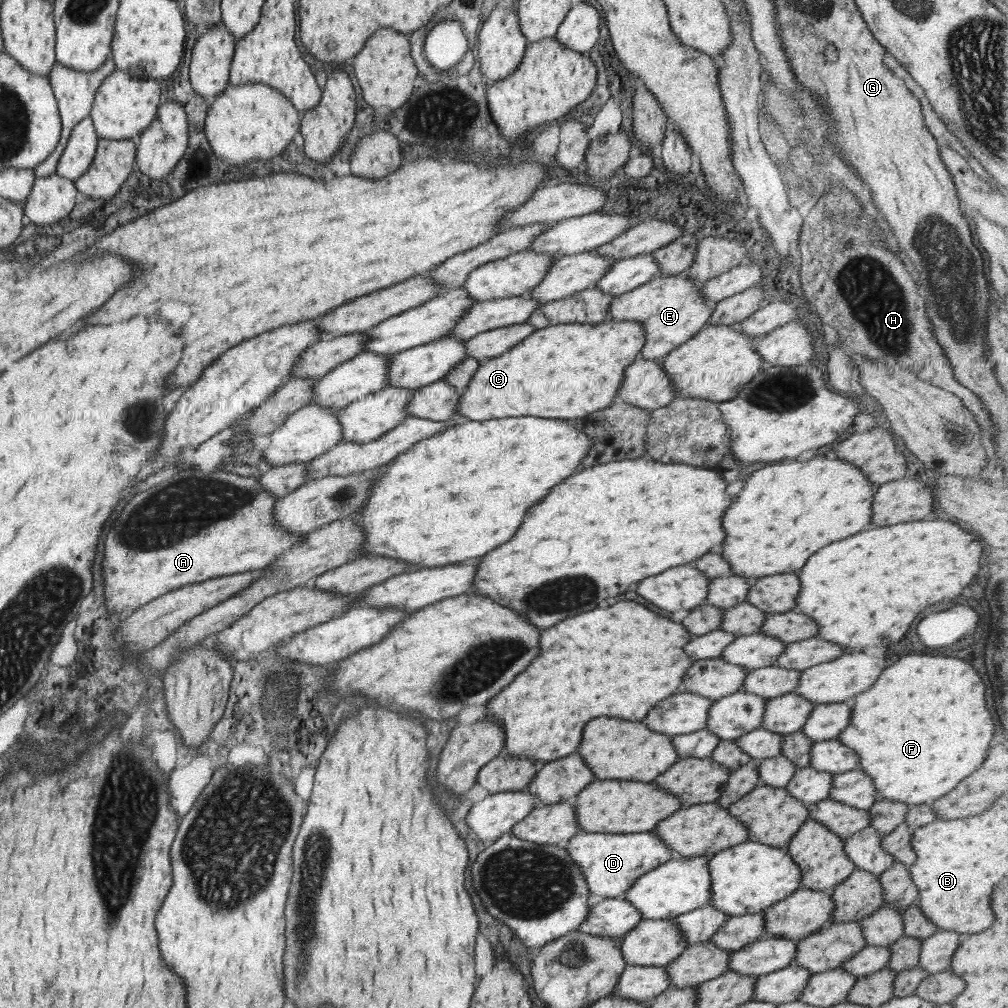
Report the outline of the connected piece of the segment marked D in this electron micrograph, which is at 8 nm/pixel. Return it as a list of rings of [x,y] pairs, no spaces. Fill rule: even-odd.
[[[652,831],[633,834],[577,832],[563,847],[580,867],[589,894],[606,899],[620,897],[639,876],[675,856]]]

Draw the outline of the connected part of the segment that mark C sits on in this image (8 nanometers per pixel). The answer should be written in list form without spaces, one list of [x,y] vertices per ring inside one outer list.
[[[634,320],[555,324],[530,332],[499,356],[483,360],[459,395],[454,412],[468,421],[539,416],[581,420],[616,400],[623,369],[639,357],[643,327]]]

